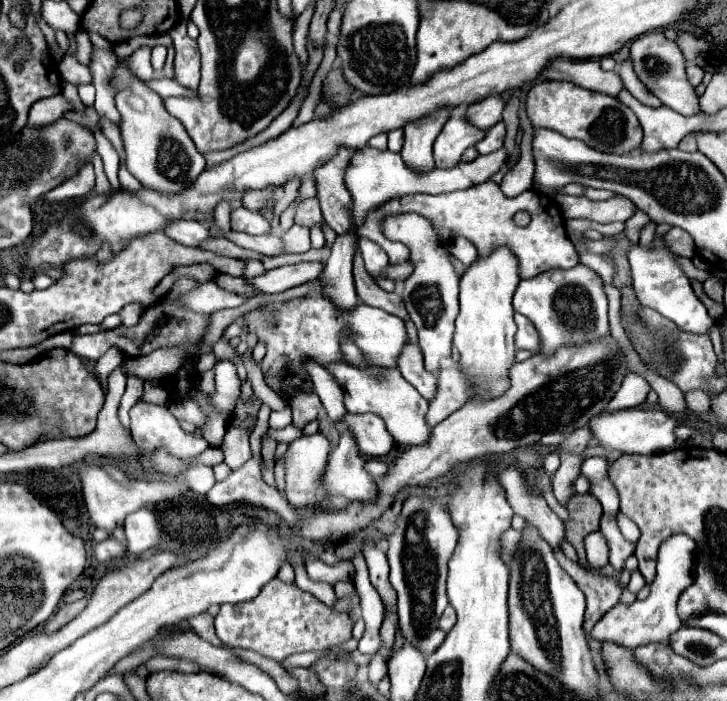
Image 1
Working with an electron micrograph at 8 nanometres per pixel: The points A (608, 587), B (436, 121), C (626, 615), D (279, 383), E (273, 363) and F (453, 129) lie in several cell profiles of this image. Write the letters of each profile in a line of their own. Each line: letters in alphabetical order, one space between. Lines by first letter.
A
B
C
D E
F

